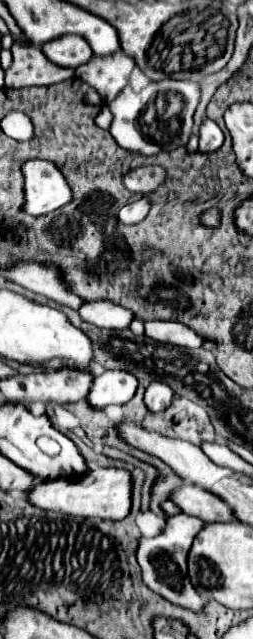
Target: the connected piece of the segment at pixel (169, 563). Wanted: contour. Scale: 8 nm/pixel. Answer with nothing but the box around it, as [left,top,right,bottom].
[138,514,206,610]

